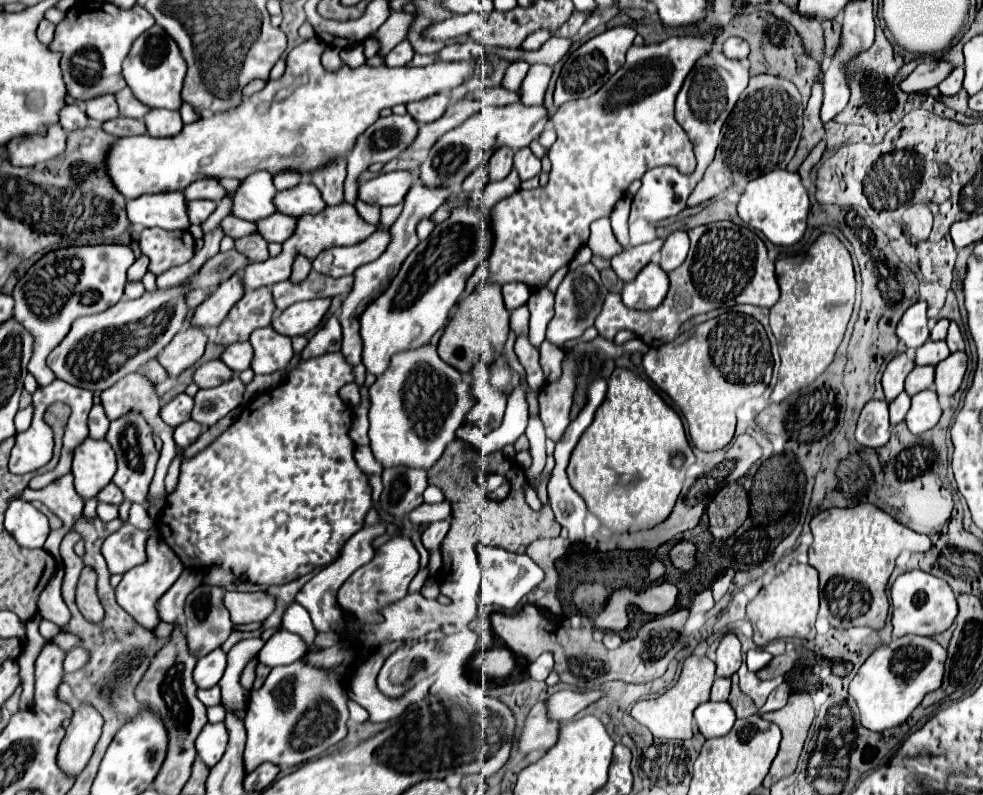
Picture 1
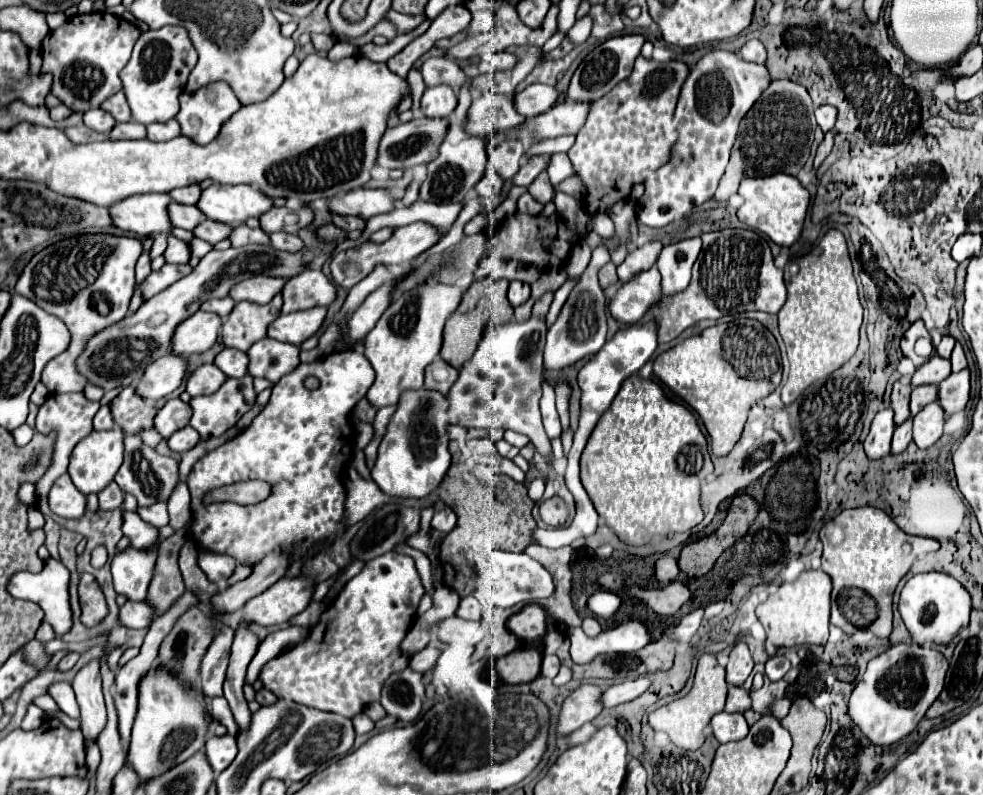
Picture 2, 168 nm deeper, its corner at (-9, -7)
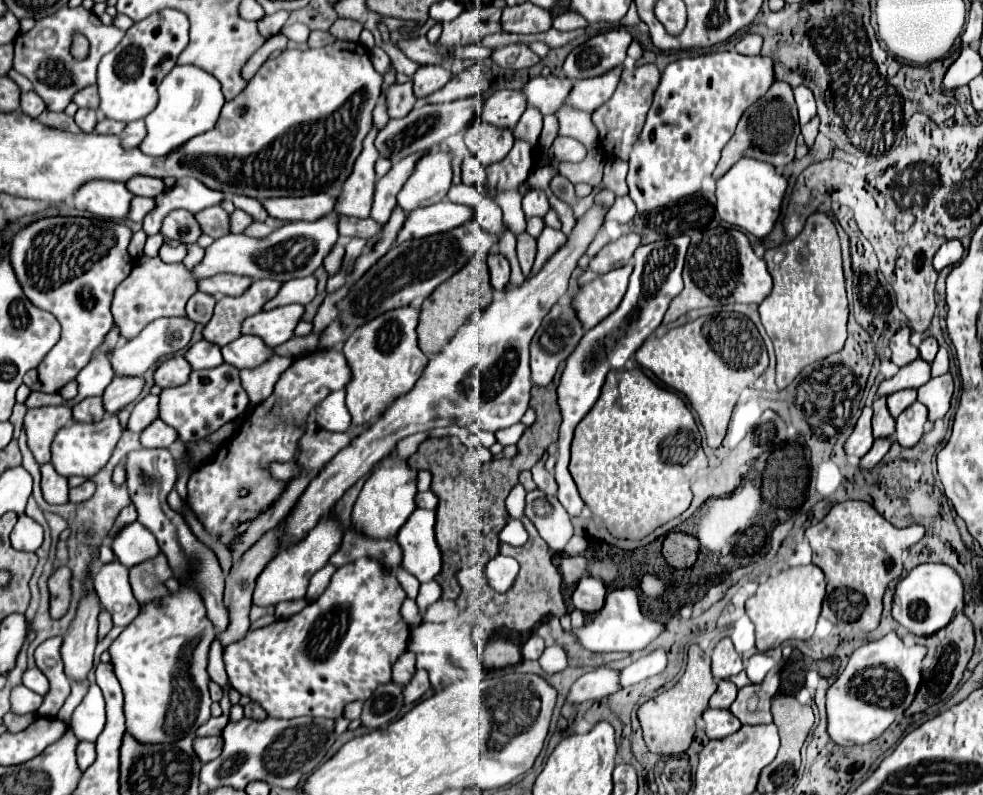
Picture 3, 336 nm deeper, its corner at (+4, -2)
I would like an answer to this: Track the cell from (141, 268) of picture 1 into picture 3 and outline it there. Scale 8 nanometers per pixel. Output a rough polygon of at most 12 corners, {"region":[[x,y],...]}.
{"region":[[194,178],[156,196],[156,208],[146,214],[142,228],[158,234],[168,212],[188,212],[220,204],[222,192],[214,192]]}

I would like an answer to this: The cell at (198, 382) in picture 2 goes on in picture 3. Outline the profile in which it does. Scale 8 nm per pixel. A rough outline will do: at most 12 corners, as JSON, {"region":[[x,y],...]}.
{"region":[[180,356],[164,360],[154,370],[160,388],[188,382],[190,364]]}

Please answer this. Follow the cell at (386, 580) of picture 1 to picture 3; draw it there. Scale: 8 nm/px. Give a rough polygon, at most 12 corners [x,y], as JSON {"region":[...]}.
{"region":[[360,558],[302,612],[226,646],[272,718],[338,718],[392,680],[410,628]]}

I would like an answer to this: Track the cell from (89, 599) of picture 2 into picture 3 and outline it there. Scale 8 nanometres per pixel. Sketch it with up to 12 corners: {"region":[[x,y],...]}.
{"region":[[70,570],[48,578],[50,616],[62,618],[70,604]]}

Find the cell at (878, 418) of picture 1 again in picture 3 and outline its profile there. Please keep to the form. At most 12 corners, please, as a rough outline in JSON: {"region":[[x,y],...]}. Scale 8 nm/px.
{"region":[[866,406],[844,444],[850,458],[862,458],[872,448],[870,418]]}

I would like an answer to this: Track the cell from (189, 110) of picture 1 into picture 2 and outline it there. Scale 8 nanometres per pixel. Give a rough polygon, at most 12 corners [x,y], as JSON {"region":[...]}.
{"region":[[225,83],[179,103],[181,133],[203,145],[243,107]]}

